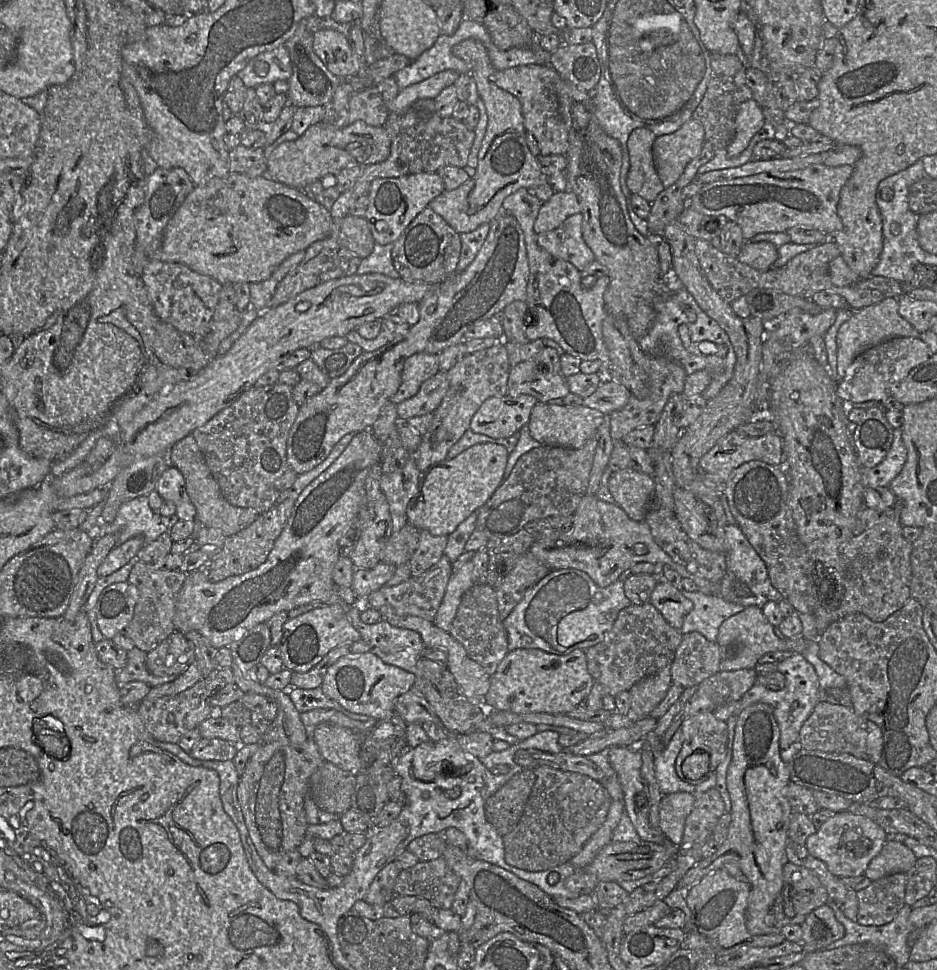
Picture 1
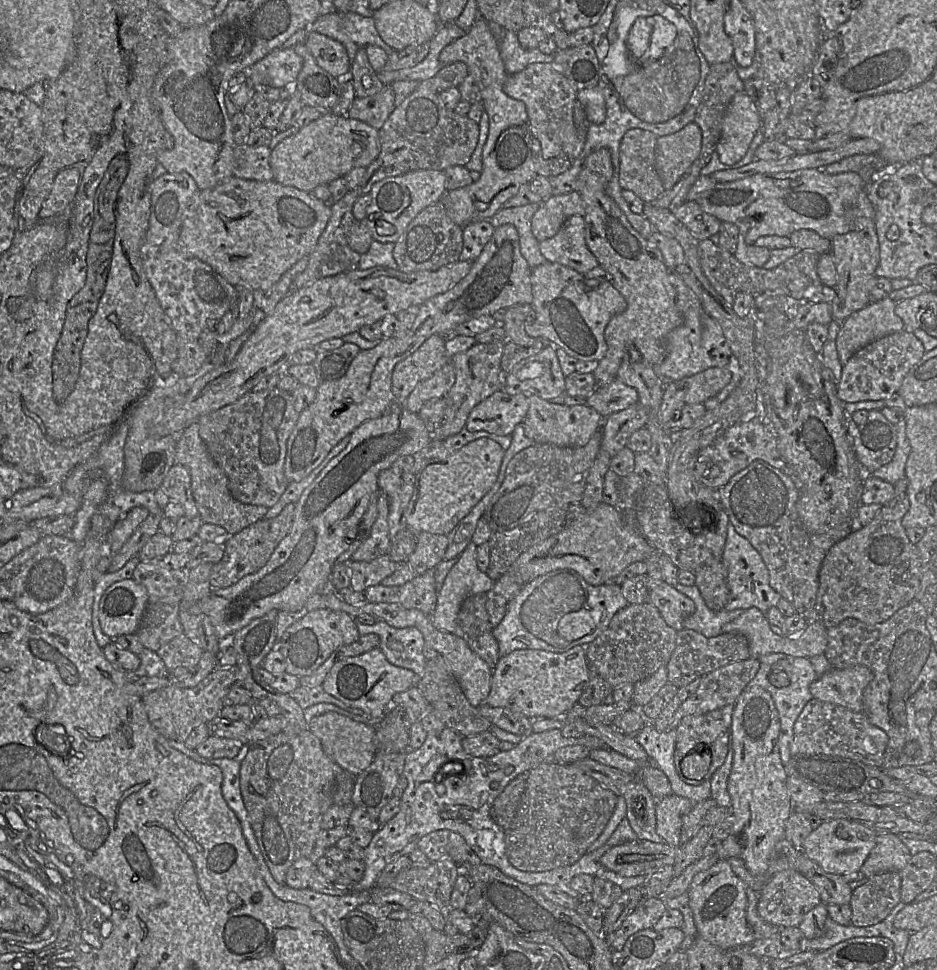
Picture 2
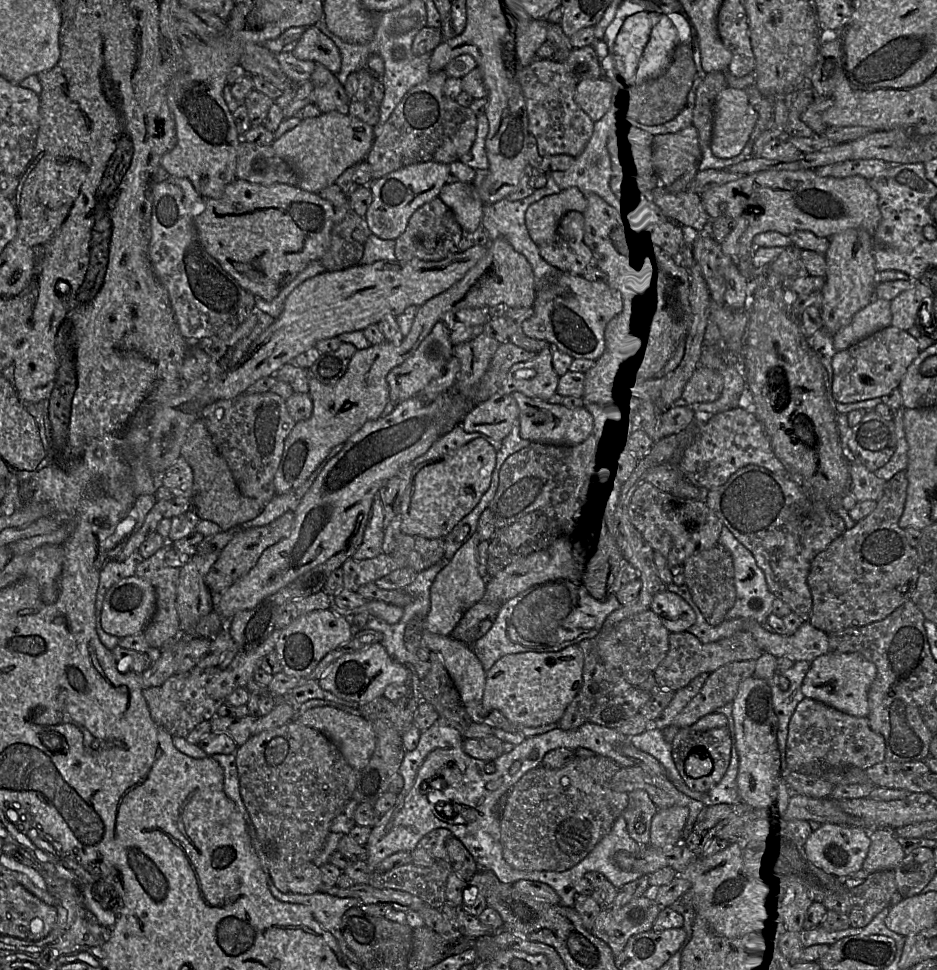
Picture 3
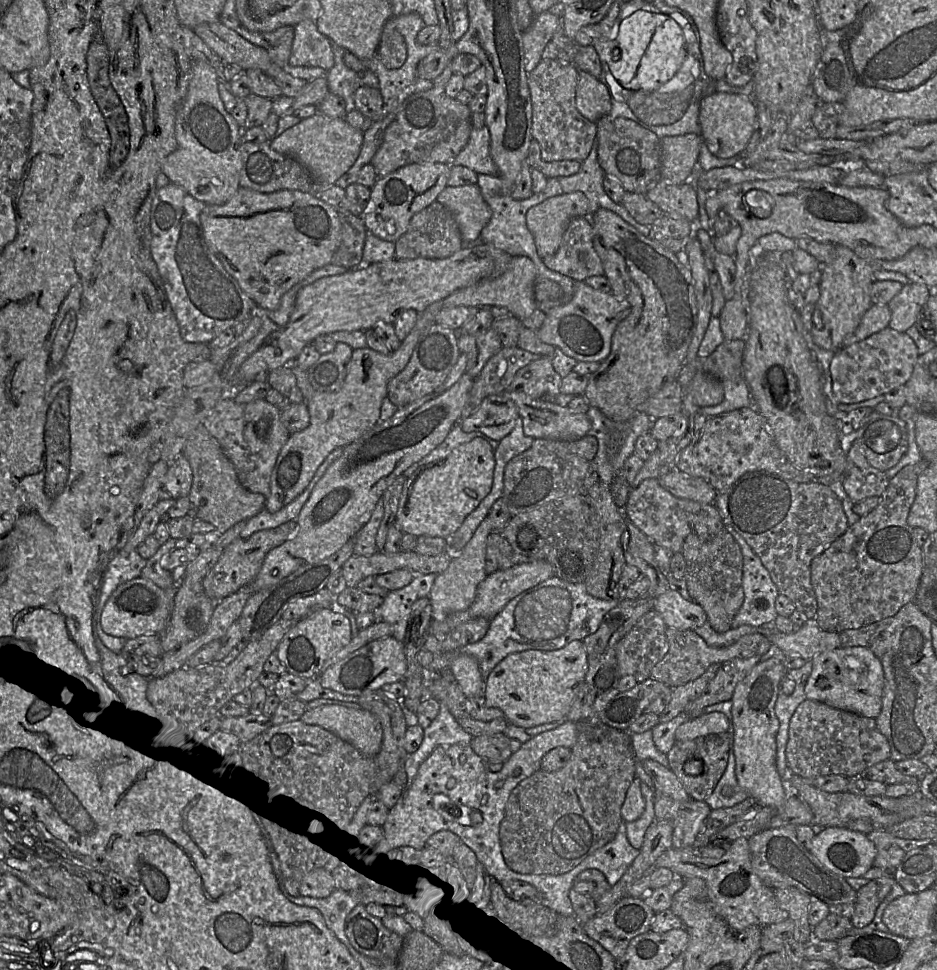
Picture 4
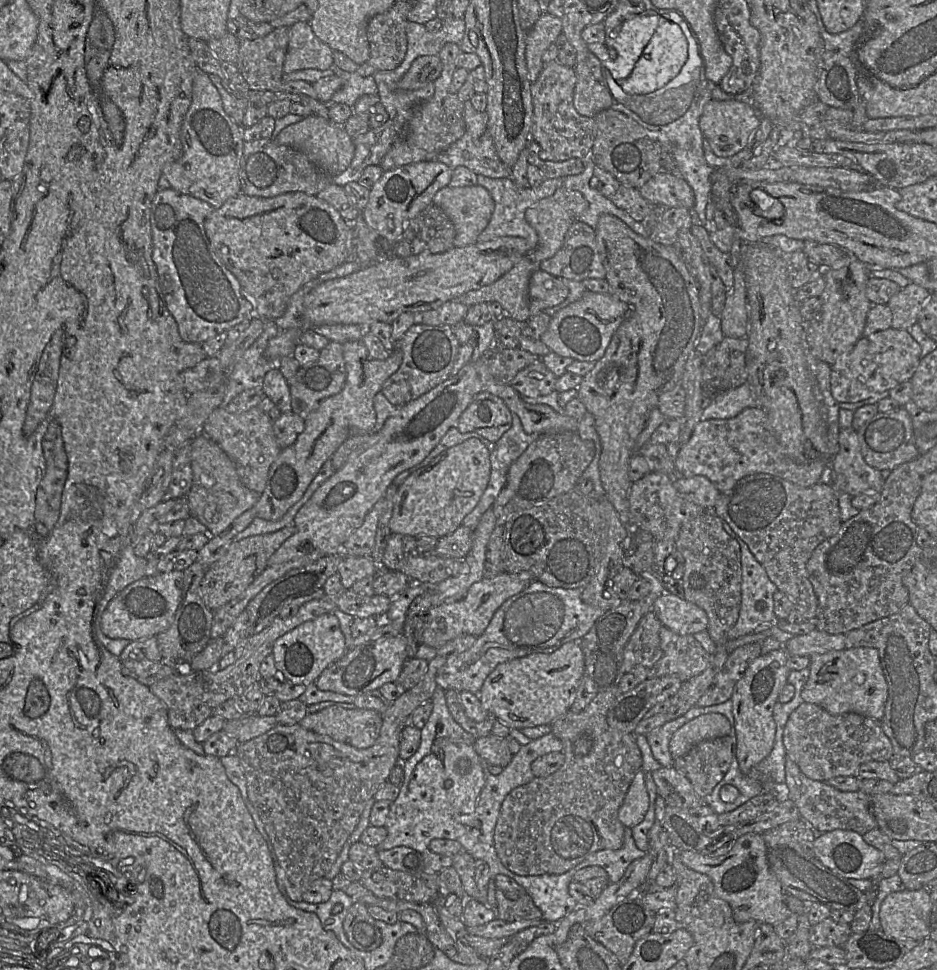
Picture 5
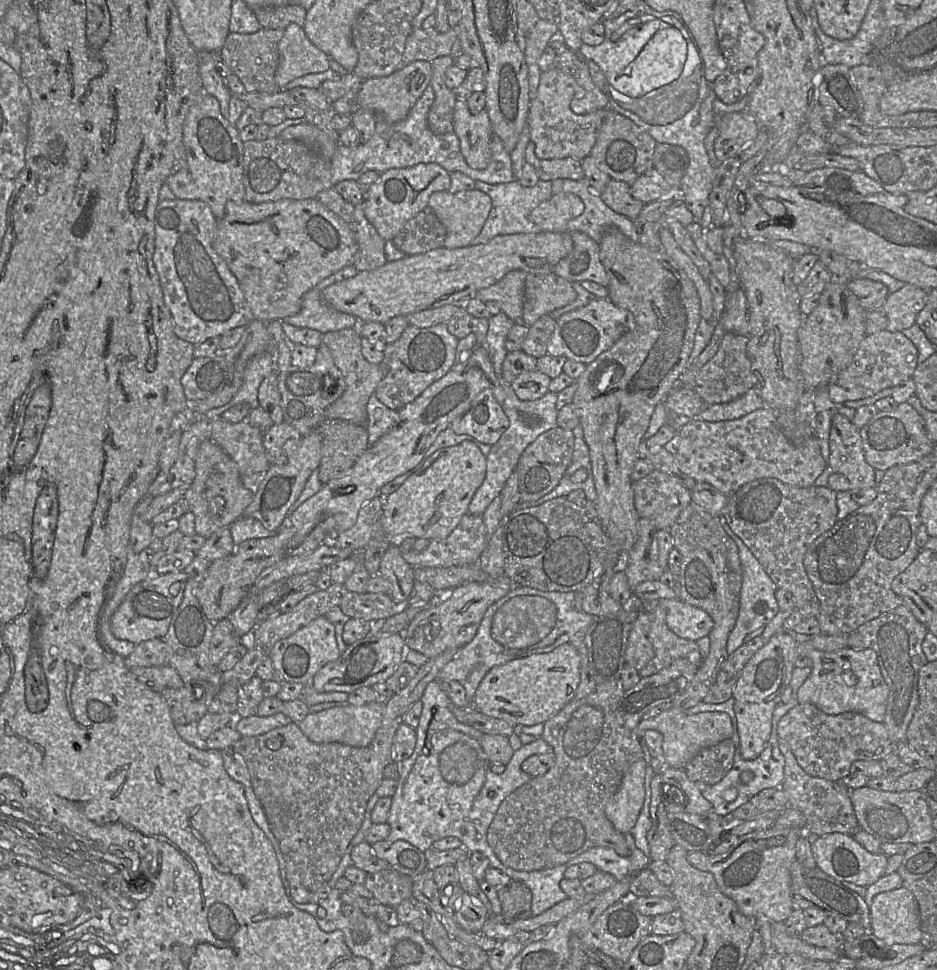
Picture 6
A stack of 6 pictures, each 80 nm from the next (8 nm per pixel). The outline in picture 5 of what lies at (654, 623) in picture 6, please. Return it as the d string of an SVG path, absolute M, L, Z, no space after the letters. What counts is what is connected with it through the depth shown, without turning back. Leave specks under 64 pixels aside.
M662 625L659 632L662 657L648 671L648 679L672 675L682 682L702 673L712 660L693 635L681 636Z

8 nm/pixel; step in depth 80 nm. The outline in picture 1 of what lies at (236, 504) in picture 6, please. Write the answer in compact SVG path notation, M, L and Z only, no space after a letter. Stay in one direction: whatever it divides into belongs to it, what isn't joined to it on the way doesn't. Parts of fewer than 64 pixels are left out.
M192 433L173 445L168 452L168 460L170 465L183 474L187 493L204 526L218 529L225 537L229 537L248 527L261 515L261 512L254 508L234 506L225 499Z

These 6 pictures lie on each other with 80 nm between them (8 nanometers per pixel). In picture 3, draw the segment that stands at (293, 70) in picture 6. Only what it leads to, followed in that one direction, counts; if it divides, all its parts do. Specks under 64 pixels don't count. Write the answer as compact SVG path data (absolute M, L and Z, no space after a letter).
M316 26L305 29L292 53L299 60L323 65L335 75L341 69L342 60L338 47Z

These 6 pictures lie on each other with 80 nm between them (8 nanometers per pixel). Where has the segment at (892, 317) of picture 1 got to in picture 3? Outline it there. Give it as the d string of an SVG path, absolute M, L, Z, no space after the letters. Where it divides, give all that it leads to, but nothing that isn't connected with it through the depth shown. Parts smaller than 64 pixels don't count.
M874 298L865 308L857 312L852 321L833 336L833 345L837 352L868 336L891 326L891 301Z

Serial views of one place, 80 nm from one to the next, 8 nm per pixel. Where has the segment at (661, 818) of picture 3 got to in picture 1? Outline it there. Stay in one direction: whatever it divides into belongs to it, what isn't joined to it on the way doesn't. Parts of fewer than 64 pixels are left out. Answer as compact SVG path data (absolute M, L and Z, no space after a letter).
M689 792L664 794L659 806L659 828L663 835L679 847L686 817L692 811L695 797Z

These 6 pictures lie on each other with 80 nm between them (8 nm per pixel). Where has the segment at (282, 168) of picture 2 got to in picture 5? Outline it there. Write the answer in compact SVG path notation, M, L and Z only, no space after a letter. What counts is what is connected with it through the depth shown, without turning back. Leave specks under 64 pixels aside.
M313 114L283 128L274 138L274 141L302 152L318 169L330 178L341 174L347 169L355 152L353 140L346 133L343 125L337 125L331 122L330 119L324 119Z

